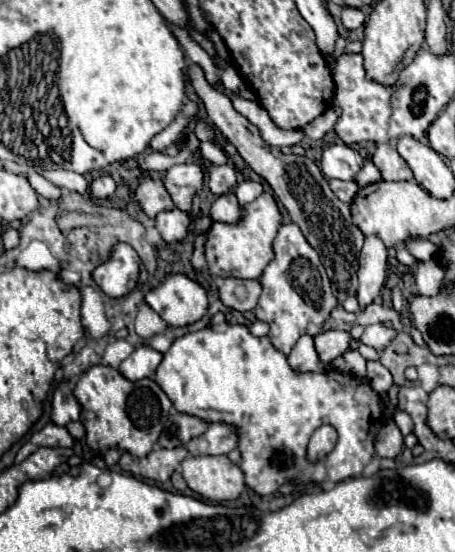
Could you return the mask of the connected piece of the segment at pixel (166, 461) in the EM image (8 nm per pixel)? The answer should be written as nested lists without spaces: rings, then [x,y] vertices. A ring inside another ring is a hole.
[[[157,447],[147,457],[133,457],[131,453],[125,451],[119,459],[119,465],[123,471],[133,473],[135,477],[165,483],[187,455],[189,451],[185,447],[175,447],[175,449]]]

